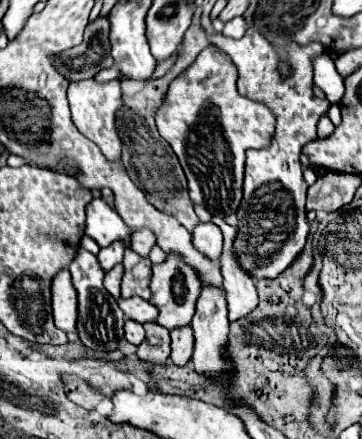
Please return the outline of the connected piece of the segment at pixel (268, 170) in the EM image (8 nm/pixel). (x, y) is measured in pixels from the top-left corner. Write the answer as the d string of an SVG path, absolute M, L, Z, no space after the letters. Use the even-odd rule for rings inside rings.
M249 28L241 40L227 38L223 34L213 34L209 42L223 50L237 66L237 90L249 100L267 104L279 116L271 148L247 152L243 200L237 210L239 230L233 244L235 260L247 274L251 274L255 280L273 280L297 260L309 236L309 222L305 212L305 198L309 186L303 178L303 166L299 156L301 148L317 138L317 122L331 108L331 102L327 98L321 100L313 94L311 58L323 54L325 48L319 42L311 42L307 46L289 44L285 48L275 48L261 32L255 32L253 28ZM279 62L287 62L287 66L291 68L287 76L281 74Z

